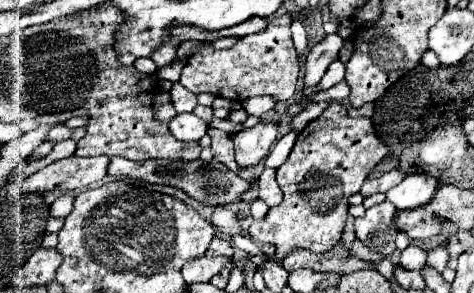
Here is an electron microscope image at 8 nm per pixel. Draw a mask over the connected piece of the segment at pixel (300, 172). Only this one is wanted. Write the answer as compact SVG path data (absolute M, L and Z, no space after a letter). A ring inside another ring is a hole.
M332 102L298 134L288 160L276 170L278 186L284 192L282 204L270 208L262 220L254 220L248 234L256 242L274 244L276 258L286 256L296 246L316 254L330 250L340 242L346 224L348 196L360 190L368 172L386 152L388 148L374 134L372 120L350 118L342 104Z

